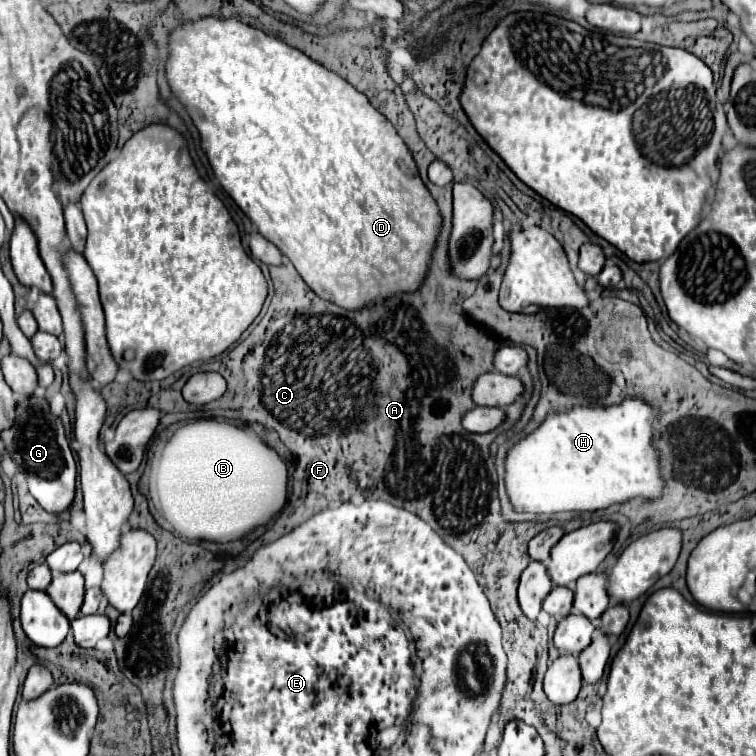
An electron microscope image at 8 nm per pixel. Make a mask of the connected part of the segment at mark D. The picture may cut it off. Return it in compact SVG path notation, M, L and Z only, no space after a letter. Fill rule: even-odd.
M198 19L196 23L180 23L168 35L168 59L166 59L166 81L170 91L182 103L192 123L200 133L200 145L206 153L212 171L224 191L236 201L236 205L252 219L258 233L272 241L296 267L306 285L322 299L332 301L344 309L366 307L380 297L390 297L392 293L412 291L420 287L424 273L428 269L430 251L440 231L440 211L428 189L424 187L416 163L384 115L380 115L348 81L328 71L320 63L312 61L302 51L286 45L284 41L266 35L262 29L240 23L238 19Z

